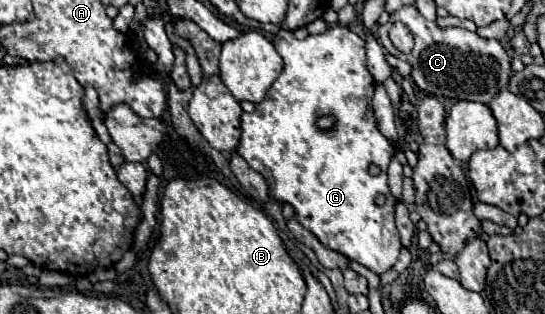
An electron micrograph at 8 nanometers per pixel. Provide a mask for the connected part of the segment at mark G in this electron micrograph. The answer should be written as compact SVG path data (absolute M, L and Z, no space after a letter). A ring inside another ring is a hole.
M333 24L327 32L315 36L309 34L303 40L297 40L291 30L281 28L275 34L273 44L283 58L285 68L269 88L267 96L255 104L255 112L243 112L237 152L265 178L269 196L283 204L291 204L301 226L313 232L323 246L349 256L377 274L383 274L397 262L401 250L395 226L395 196L387 184L387 166L395 150L375 126L377 122L371 106L375 80L367 70L365 40L351 28ZM321 114L333 114L337 120L335 126L321 130L317 126L317 118ZM371 164L381 168L379 176L369 174Z

